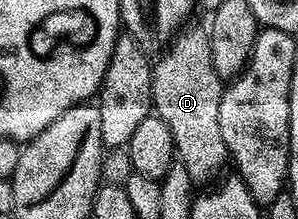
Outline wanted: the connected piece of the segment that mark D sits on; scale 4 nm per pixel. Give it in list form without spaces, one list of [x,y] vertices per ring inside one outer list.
[[[182,28],[156,58],[153,65],[153,108],[156,116],[167,123],[176,160],[187,167],[187,175],[191,175],[195,183],[212,182],[218,176],[216,173],[225,163],[227,165],[223,136],[219,131],[223,79],[215,71],[215,59],[211,59],[208,32],[204,28],[189,28]]]

